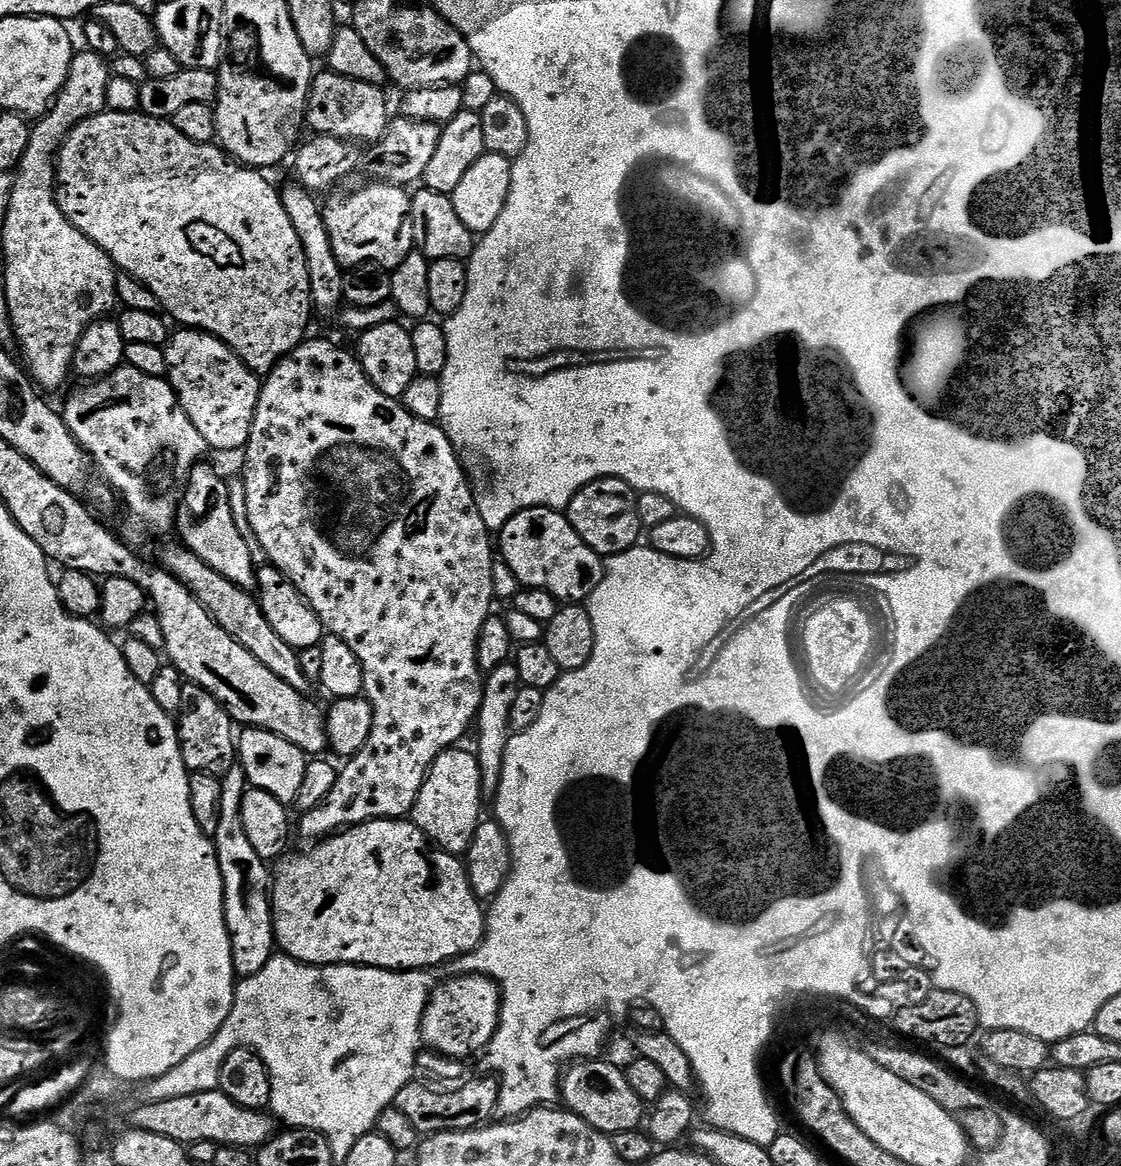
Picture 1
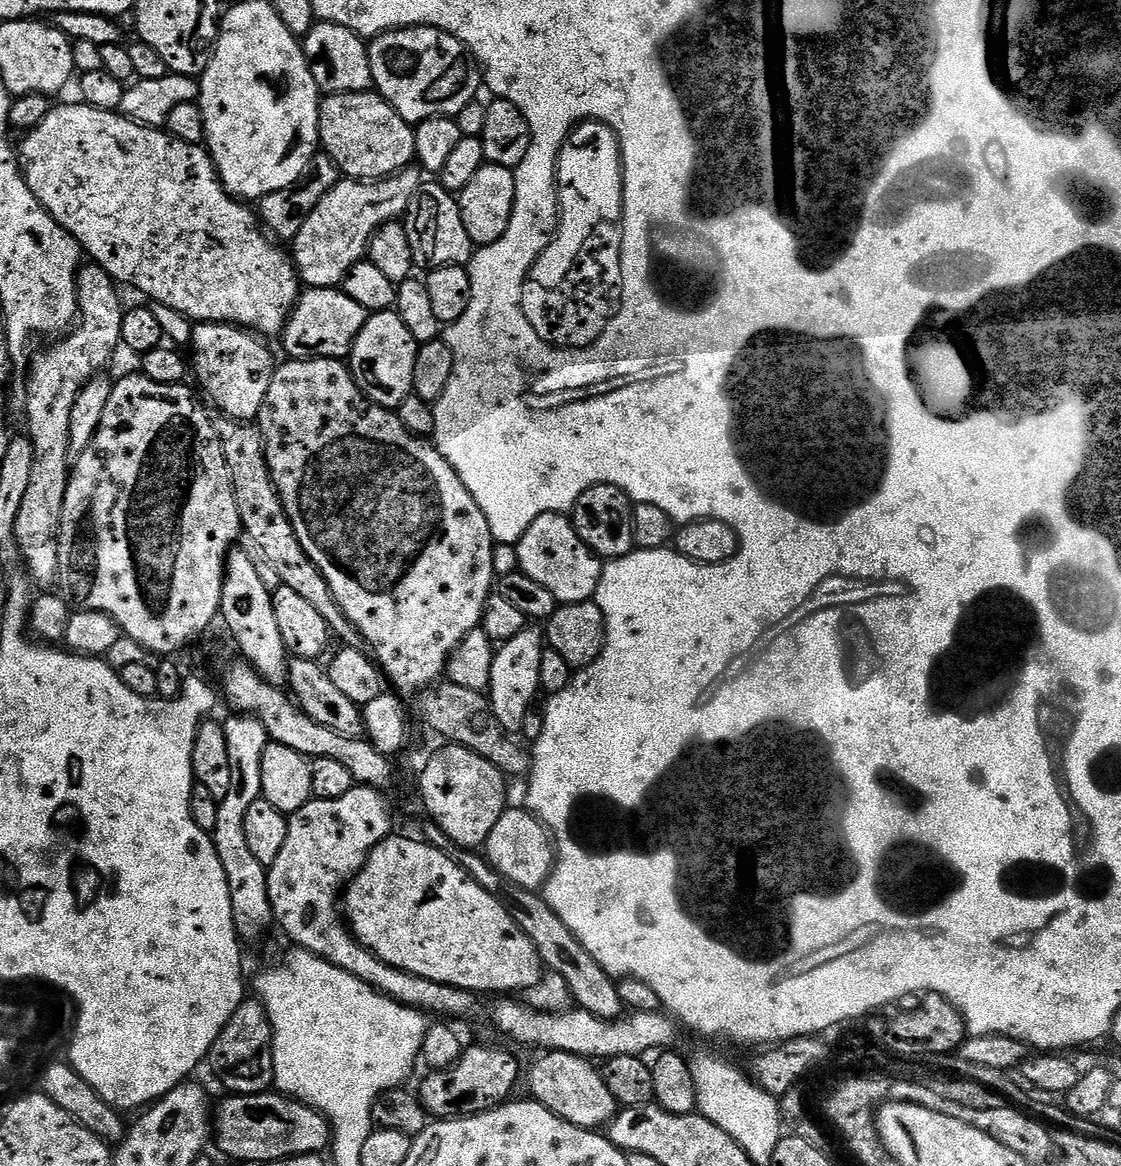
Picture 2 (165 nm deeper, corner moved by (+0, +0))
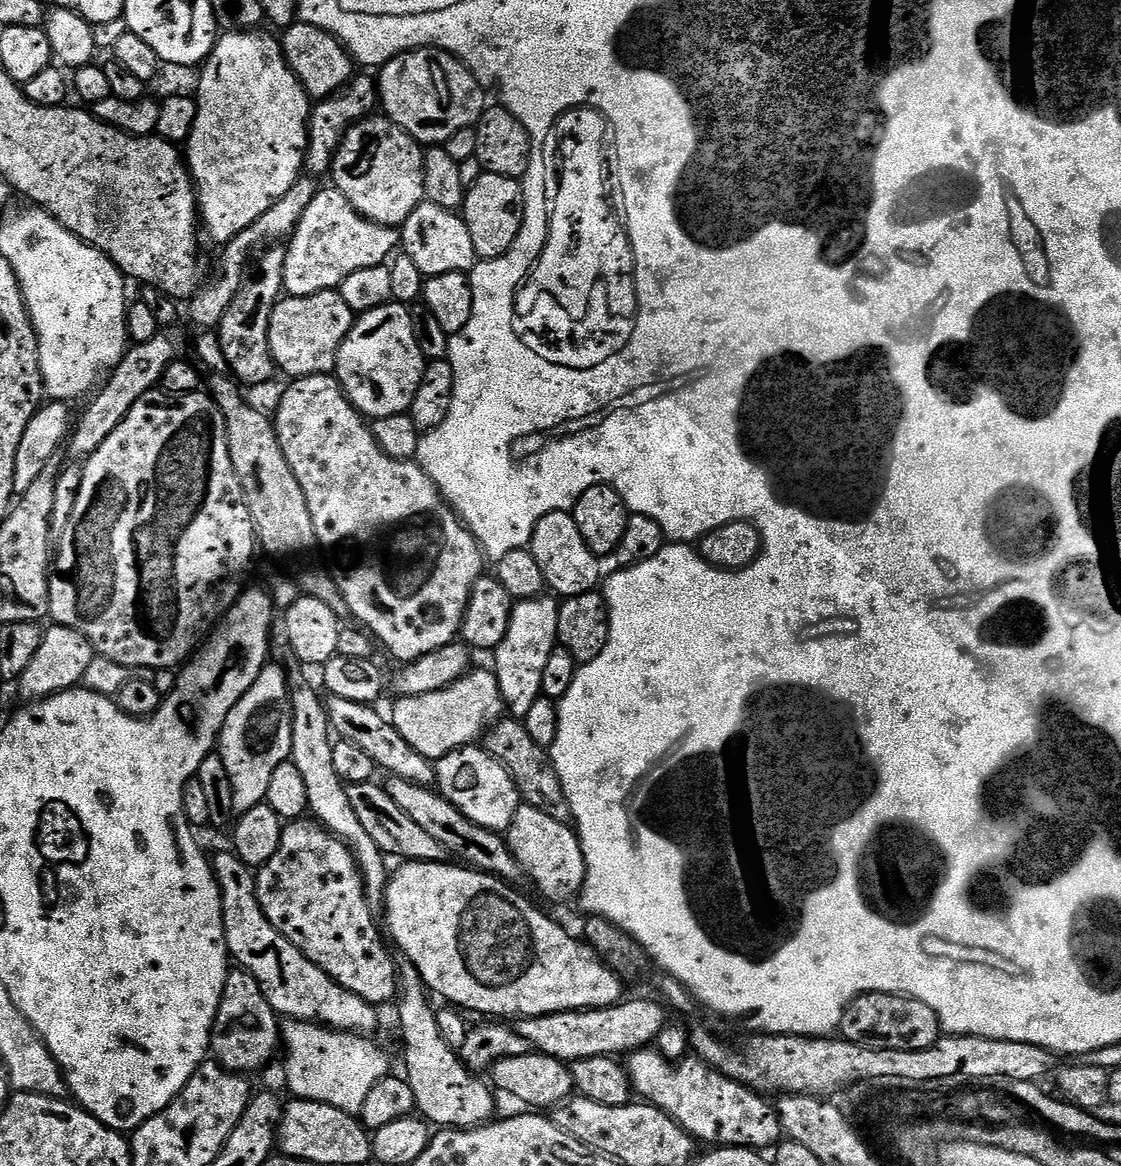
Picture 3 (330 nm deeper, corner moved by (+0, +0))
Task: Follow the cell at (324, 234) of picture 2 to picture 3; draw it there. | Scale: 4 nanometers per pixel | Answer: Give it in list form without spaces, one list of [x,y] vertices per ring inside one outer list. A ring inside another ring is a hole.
[[[335,186],[327,187],[316,191],[314,202],[306,206],[306,214],[302,214],[284,248],[284,292],[287,295],[309,296],[339,289],[340,284],[346,282],[350,274],[354,274],[354,270],[370,270],[370,266],[387,265],[401,247],[402,236],[397,229],[370,222],[362,214],[358,214],[354,206],[350,206],[346,194],[342,194]]]

